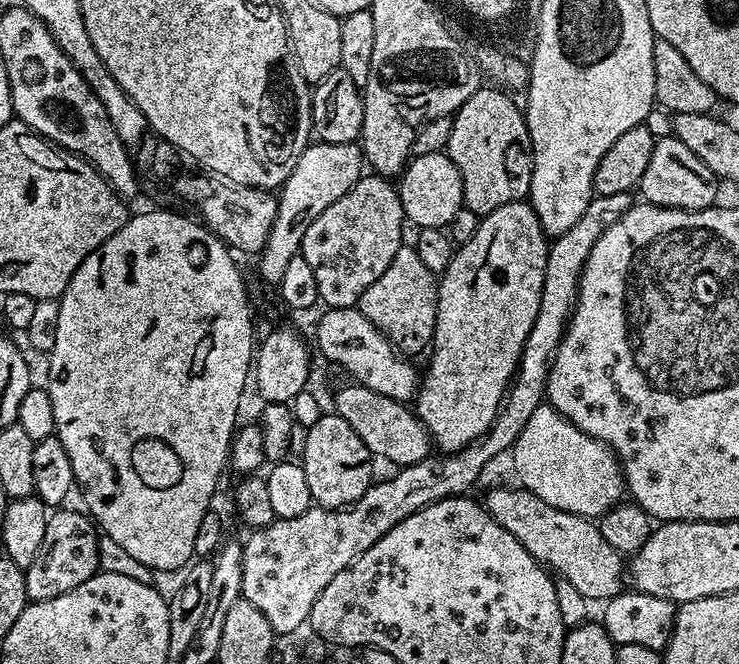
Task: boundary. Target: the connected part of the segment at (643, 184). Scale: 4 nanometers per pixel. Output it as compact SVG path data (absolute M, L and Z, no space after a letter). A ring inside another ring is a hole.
M671 134L662 135L654 146L654 154L650 154L650 166L646 166L646 174L642 174L638 185L643 199L649 204L657 204L660 208L681 208L687 212L700 212L704 208L713 207L716 200L716 184L718 177L694 154L683 142Z

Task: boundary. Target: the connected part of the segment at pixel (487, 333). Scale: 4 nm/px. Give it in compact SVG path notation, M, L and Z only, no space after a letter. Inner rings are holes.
M515 200L506 206L498 206L498 210L487 213L481 219L478 230L474 230L474 238L470 242L459 245L455 249L450 266L439 277L436 290L436 329L432 335L430 345L432 357L428 360L428 373L423 373L419 389L414 397L414 411L420 417L428 429L428 434L432 438L432 443L441 453L458 453L462 449L474 442L480 436L484 436L491 429L492 423L500 412L501 404L504 403L505 396L508 395L509 385L513 381L514 370L518 368L520 355L523 347L526 346L527 335L530 334L531 327L534 326L536 307L542 299L543 275L546 274L547 254L550 245L549 237L545 236L540 219L534 214L531 203L524 200Z

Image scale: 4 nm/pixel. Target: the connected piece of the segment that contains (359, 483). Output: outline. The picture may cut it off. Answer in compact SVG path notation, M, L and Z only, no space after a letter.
M321 414L318 422L307 428L304 436L304 457L302 463L306 470L306 483L310 485L313 505L339 509L355 503L366 494L374 483L372 477L372 452L354 434L354 426L335 414Z

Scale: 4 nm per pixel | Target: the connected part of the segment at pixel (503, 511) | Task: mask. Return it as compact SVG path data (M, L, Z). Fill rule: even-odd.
M515 487L492 488L488 497L483 497L482 503L494 522L510 530L510 534L514 534L514 538L526 546L537 562L555 573L559 579L570 582L587 601L607 602L613 596L620 595L626 584L626 560L621 552L606 542L599 527L589 517L558 510L542 502L542 498L527 488Z

